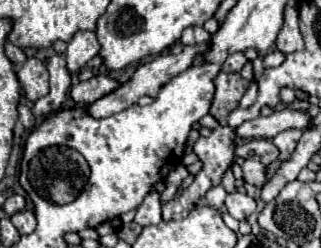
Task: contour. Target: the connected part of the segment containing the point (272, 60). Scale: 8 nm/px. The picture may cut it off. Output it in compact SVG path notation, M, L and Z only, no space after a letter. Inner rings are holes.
M270 50L270 52L264 56L264 68L280 66L284 60L286 60L286 56L284 56L280 50Z

